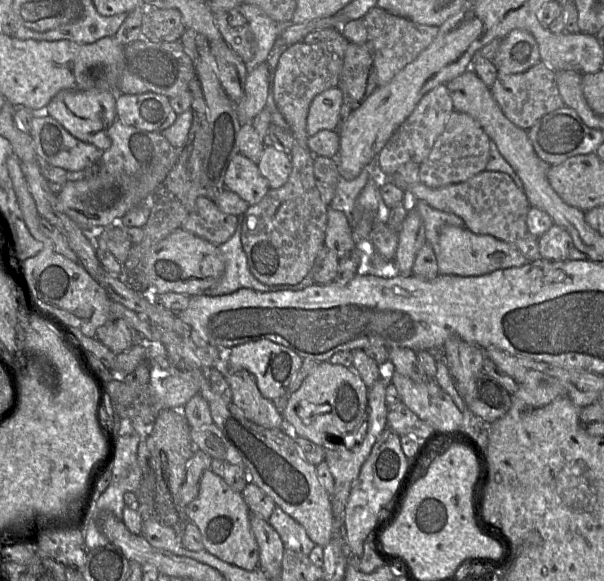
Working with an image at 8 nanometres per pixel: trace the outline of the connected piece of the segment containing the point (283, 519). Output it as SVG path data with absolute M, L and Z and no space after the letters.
M275 507L268 522L279 534L285 549L292 549L309 555L316 546L303 526L280 507Z

